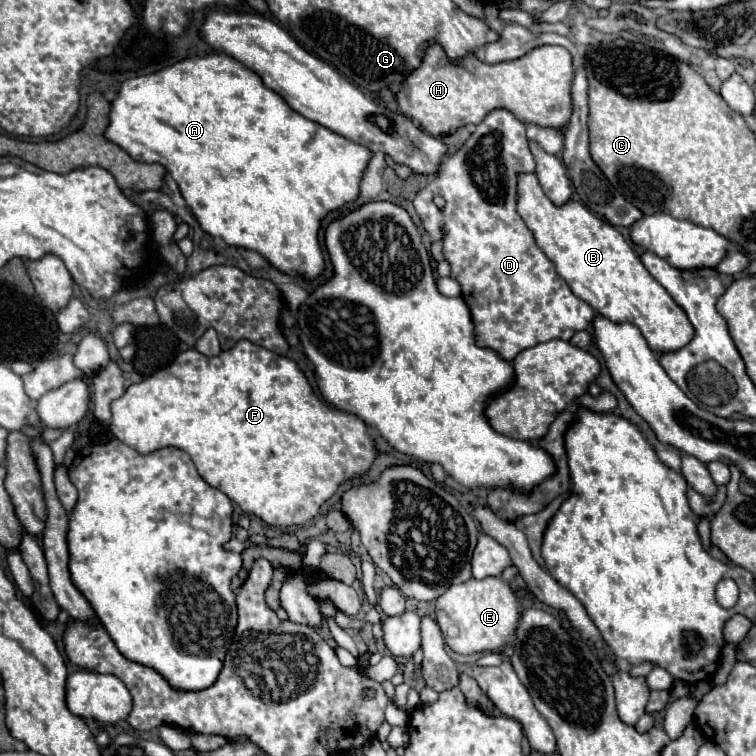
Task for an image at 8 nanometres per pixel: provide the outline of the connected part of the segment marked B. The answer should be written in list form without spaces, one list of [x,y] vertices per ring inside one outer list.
[[[534,174],[518,176],[518,214],[534,234],[542,252],[556,264],[558,274],[566,280],[570,290],[600,316],[618,324],[634,324],[648,346],[658,354],[676,352],[692,340],[694,326],[686,312],[650,276],[642,260],[612,224],[594,216],[578,202],[568,202],[560,208],[554,206],[542,192]]]

